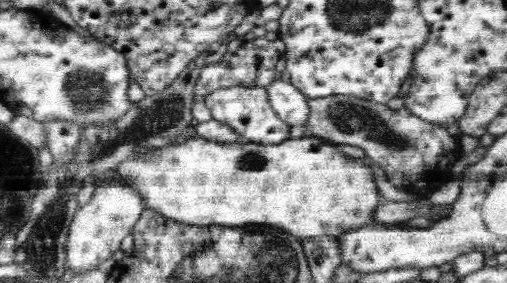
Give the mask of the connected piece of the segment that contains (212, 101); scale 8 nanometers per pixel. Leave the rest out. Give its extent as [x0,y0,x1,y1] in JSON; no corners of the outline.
[204,84,291,144]

